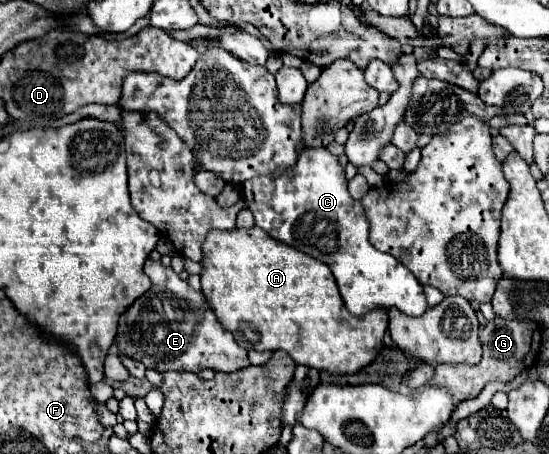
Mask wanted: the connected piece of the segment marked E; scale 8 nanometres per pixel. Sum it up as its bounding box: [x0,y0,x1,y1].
[117,259,249,373]

